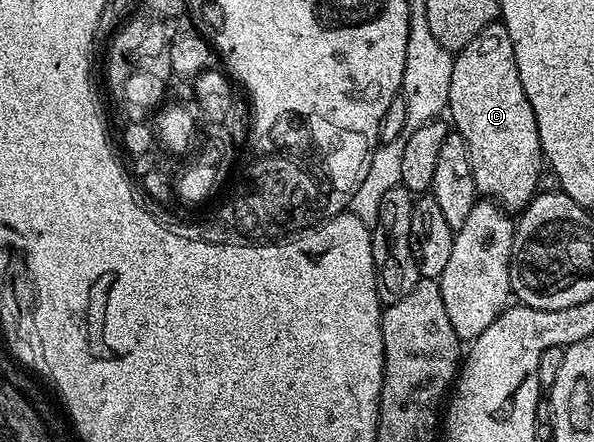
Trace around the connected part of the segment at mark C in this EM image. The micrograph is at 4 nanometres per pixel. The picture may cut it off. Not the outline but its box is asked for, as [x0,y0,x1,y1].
[447,23,543,211]

